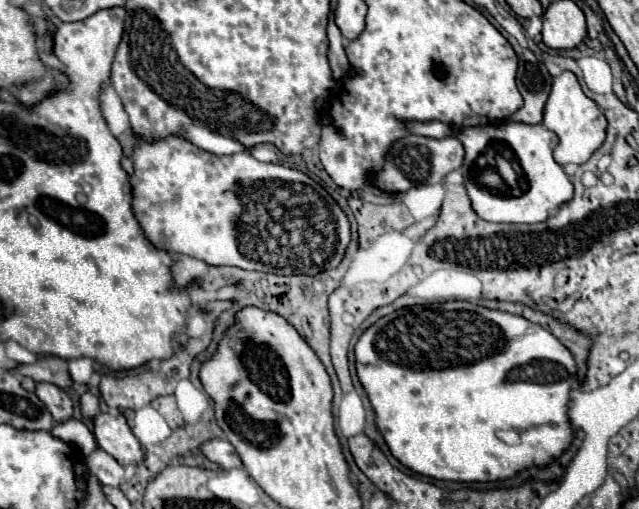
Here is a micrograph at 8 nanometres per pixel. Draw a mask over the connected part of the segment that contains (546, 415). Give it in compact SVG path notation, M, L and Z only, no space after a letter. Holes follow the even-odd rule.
M442 302L442 304L430 304L430 306L412 306L396 310L384 318L380 318L376 324L372 324L364 334L358 338L354 346L356 354L356 374L358 380L374 408L376 424L380 434L384 436L392 456L406 468L430 476L436 480L454 480L454 482L492 482L492 480L504 480L520 472L528 466L544 466L550 460L558 458L562 450L568 448L574 432L568 424L568 402L570 402L570 380L576 380L576 364L572 354L544 328L538 324L532 324L530 320L524 320L522 316L512 316L498 310L488 310L470 302ZM506 428L518 434L518 444L506 444L500 438L496 438L494 430Z

